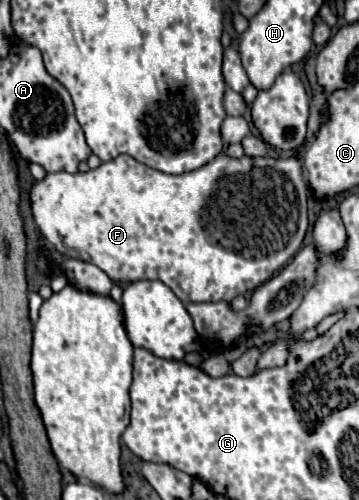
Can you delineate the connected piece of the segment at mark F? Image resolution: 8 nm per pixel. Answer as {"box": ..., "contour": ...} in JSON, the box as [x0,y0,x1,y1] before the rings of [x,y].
{"box":[30,154,308,304],"contour":[[[120,154],[118,158],[100,164],[94,170],[88,172],[54,172],[54,174],[46,174],[42,180],[34,182],[32,190],[30,190],[30,206],[33,214],[34,222],[38,232],[44,236],[46,242],[50,242],[54,246],[54,250],[58,250],[62,256],[66,258],[78,258],[78,260],[86,260],[96,264],[100,270],[104,270],[114,282],[136,282],[136,280],[162,280],[184,304],[186,302],[230,302],[232,298],[236,298],[238,294],[248,296],[250,292],[254,292],[260,284],[264,284],[274,272],[278,272],[284,264],[288,264],[292,260],[292,256],[298,252],[298,248],[302,246],[302,240],[306,236],[308,230],[308,214],[306,214],[306,182],[302,178],[302,166],[296,158],[228,158],[226,154],[218,154],[212,162],[204,164],[198,170],[192,172],[184,172],[178,176],[172,174],[164,174],[160,170],[154,170],[138,160],[134,160],[128,154]]]}

